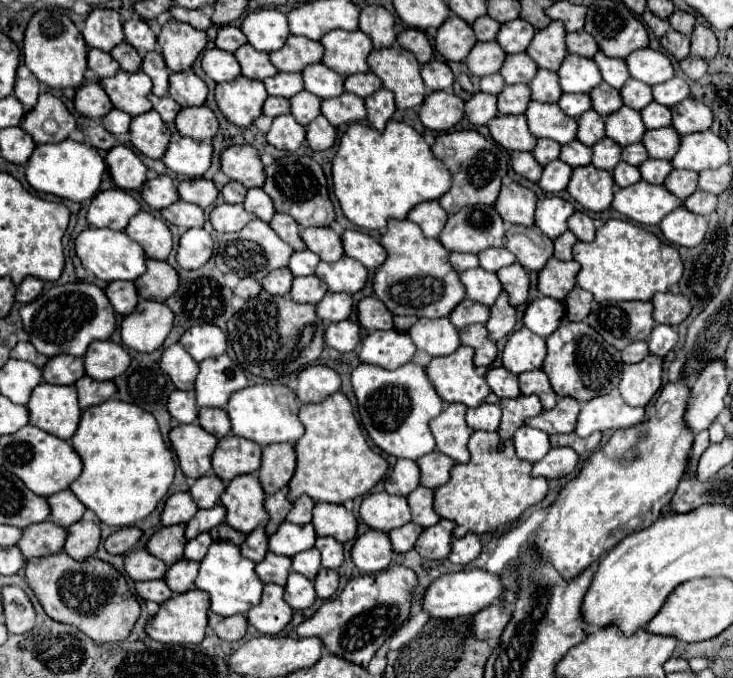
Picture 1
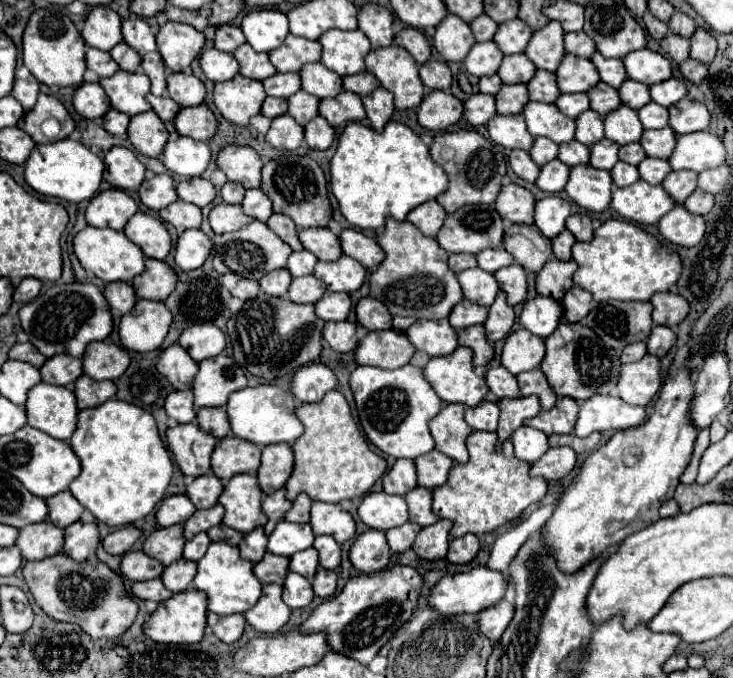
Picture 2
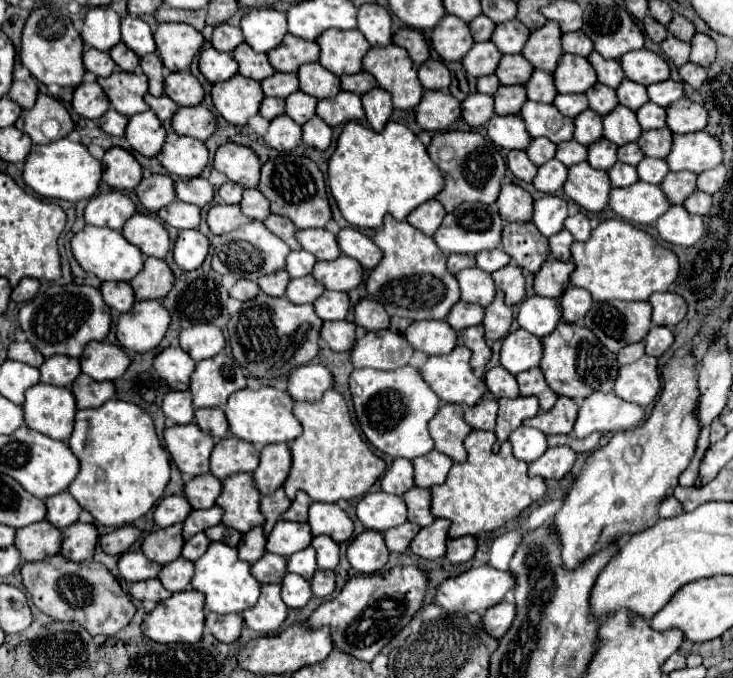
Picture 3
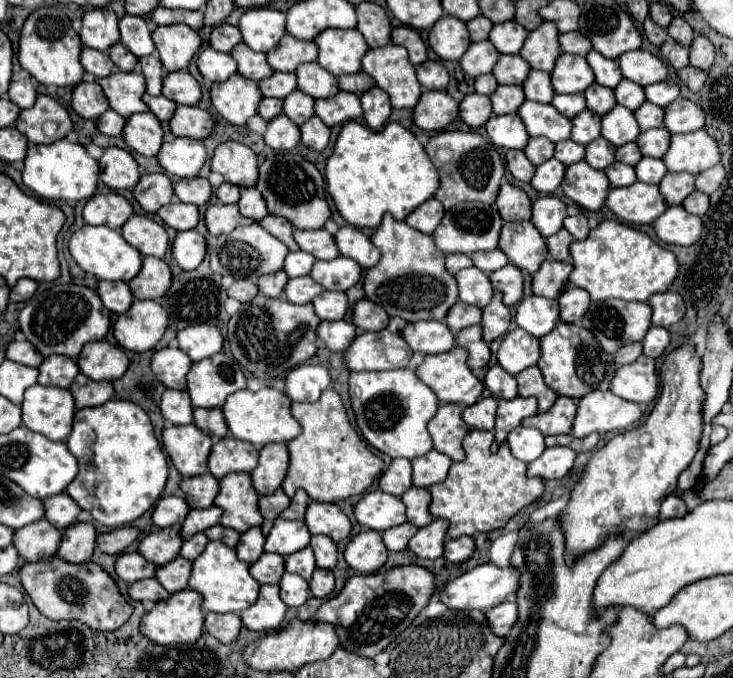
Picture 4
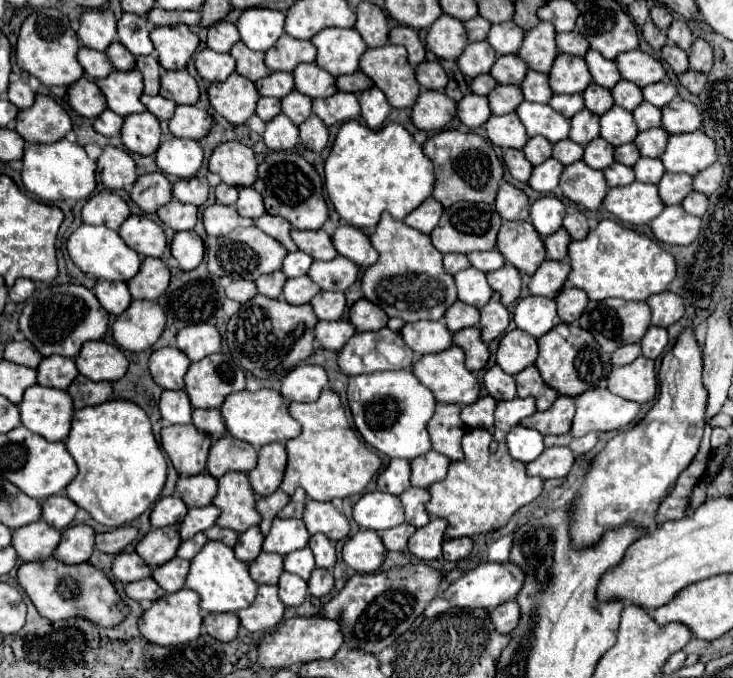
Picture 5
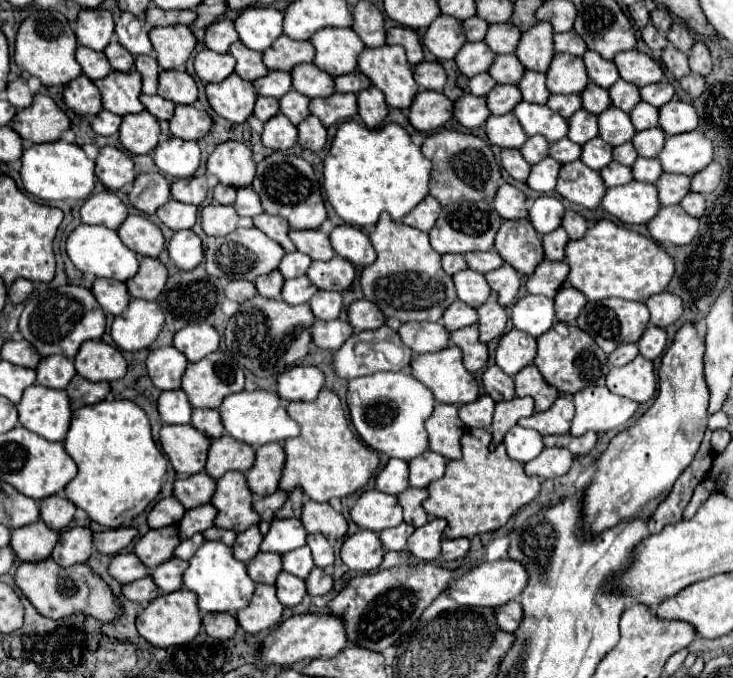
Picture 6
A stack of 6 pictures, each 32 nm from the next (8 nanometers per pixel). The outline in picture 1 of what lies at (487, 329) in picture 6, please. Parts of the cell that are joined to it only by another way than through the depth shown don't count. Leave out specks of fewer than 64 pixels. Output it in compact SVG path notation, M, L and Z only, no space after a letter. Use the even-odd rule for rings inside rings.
M502 292L496 300L496 304L490 308L492 314L490 314L490 320L488 320L488 332L490 332L490 338L496 342L504 336L508 336L514 326L516 326L516 308L510 306L508 302L508 294Z

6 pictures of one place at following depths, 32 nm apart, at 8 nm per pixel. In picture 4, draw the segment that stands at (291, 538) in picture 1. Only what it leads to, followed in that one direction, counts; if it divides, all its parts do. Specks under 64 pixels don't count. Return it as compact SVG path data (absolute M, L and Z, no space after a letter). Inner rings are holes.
M278 518L272 526L272 532L266 538L266 552L276 552L282 556L288 556L292 552L298 552L310 544L312 534L308 532L308 526L304 522L296 520L284 520Z

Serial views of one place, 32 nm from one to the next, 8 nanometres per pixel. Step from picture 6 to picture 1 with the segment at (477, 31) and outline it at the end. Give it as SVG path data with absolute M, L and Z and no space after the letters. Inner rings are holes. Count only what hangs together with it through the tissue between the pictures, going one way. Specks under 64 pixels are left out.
M482 16L482 18L478 18L478 20L472 24L472 28L474 28L476 38L478 38L480 42L484 42L484 40L494 40L496 34L498 34L498 30L500 30L500 22L496 22L496 20L490 18L490 16Z

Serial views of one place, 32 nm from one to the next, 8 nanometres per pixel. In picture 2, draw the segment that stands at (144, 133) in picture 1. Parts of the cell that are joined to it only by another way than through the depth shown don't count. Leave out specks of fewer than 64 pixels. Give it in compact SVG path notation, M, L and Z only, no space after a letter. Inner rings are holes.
M148 110L130 120L128 140L140 154L158 158L168 142L168 130L164 122L156 116L156 112Z

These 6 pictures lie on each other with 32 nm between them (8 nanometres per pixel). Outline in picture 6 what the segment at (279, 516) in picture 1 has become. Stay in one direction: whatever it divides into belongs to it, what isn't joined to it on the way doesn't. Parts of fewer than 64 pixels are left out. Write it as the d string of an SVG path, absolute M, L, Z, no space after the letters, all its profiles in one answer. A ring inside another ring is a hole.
M278 490L278 492L270 494L270 496L254 496L254 510L256 510L256 512L260 514L260 518L262 518L260 524L258 524L262 534L268 534L270 522L272 522L272 518L274 518L276 510L280 510L280 508L284 506L286 498L288 498L288 494L282 492L282 490Z

